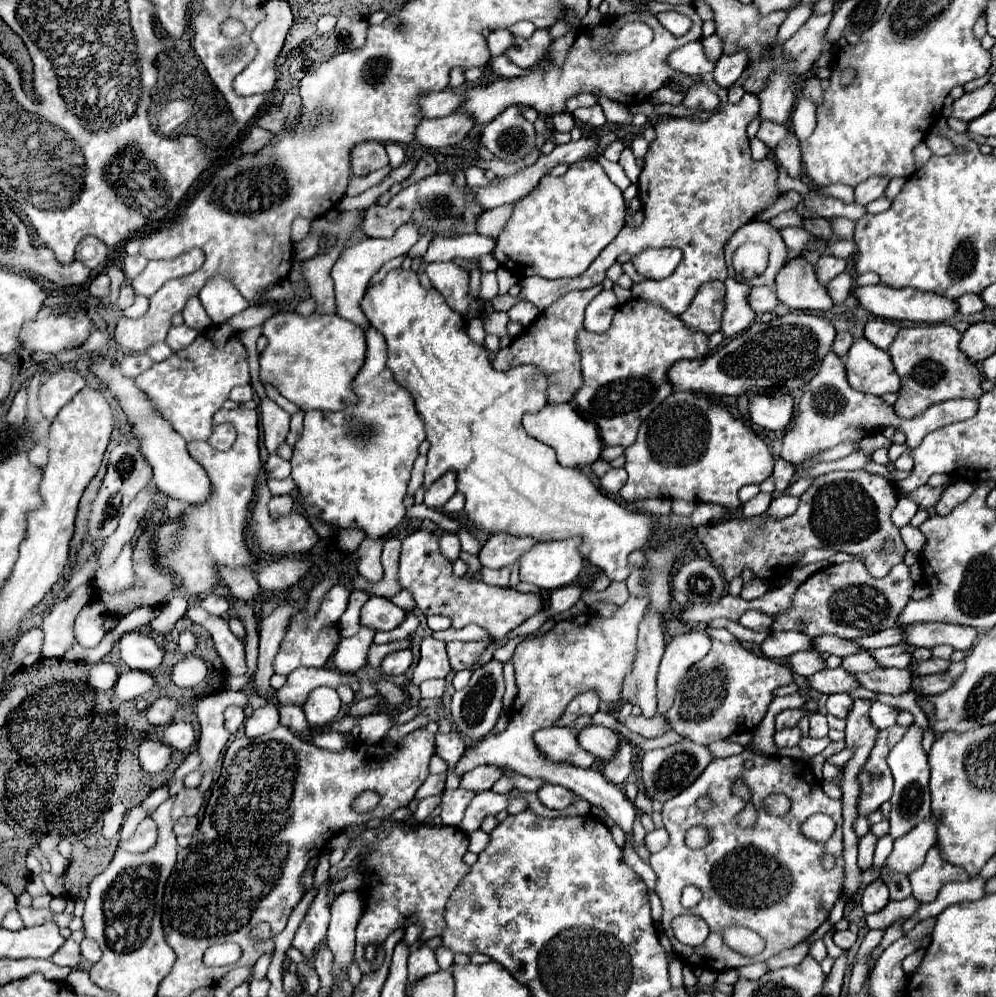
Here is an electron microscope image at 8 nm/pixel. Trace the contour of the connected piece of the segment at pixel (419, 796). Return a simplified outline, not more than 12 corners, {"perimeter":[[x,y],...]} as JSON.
{"perimeter":[[432,774],[418,788],[416,800],[444,790],[444,774]]}

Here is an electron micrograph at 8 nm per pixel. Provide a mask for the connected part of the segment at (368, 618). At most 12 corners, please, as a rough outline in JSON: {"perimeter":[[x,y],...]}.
{"perimeter":[[372,596],[360,622],[376,630],[394,630],[406,612],[388,598]]}

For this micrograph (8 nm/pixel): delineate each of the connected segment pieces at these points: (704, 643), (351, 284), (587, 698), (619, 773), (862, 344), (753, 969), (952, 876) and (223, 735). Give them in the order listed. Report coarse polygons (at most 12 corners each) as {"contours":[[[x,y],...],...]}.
{"contours":[[[702,632],[674,636],[658,670],[658,712],[672,706],[684,672],[710,650]],[[422,228],[364,238],[332,268],[336,314],[366,328],[360,300],[384,262],[406,254]],[[598,692],[578,694],[558,720],[572,726],[576,716],[594,714],[600,706]],[[621,737],[620,750],[606,760],[602,774],[622,786],[632,772],[632,746]],[[854,338],[842,362],[848,384],[882,396],[900,390],[888,352]],[[750,964],[738,972],[738,980],[758,980],[764,976],[764,964]],[[930,848],[920,870],[910,874],[912,898],[932,902],[944,882],[968,880],[960,868]],[[222,690],[196,702],[200,772],[216,768],[230,740],[226,706],[246,706],[244,692]]]}

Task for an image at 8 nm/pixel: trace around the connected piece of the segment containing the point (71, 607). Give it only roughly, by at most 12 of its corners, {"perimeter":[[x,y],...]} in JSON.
{"perimeter":[[82,584],[54,604],[40,626],[44,658],[62,658],[76,642],[72,624],[90,600]]}

